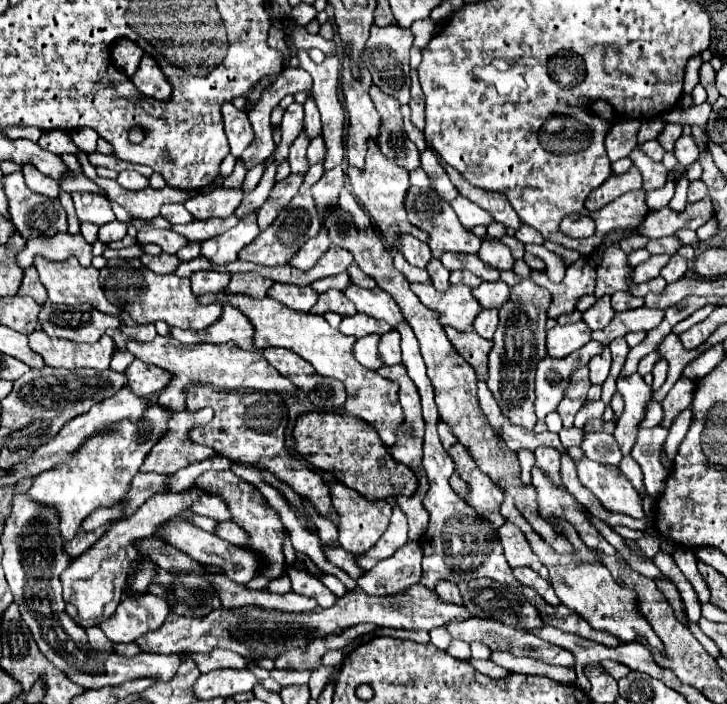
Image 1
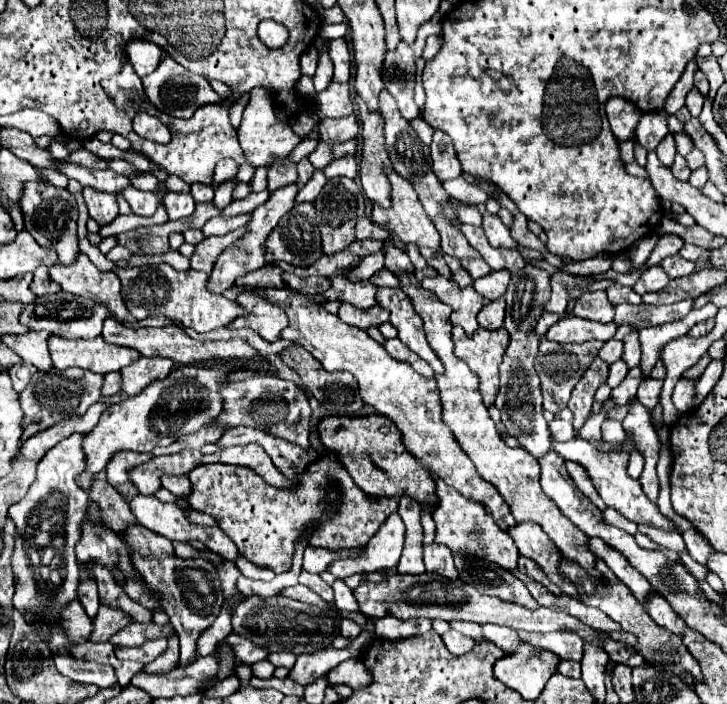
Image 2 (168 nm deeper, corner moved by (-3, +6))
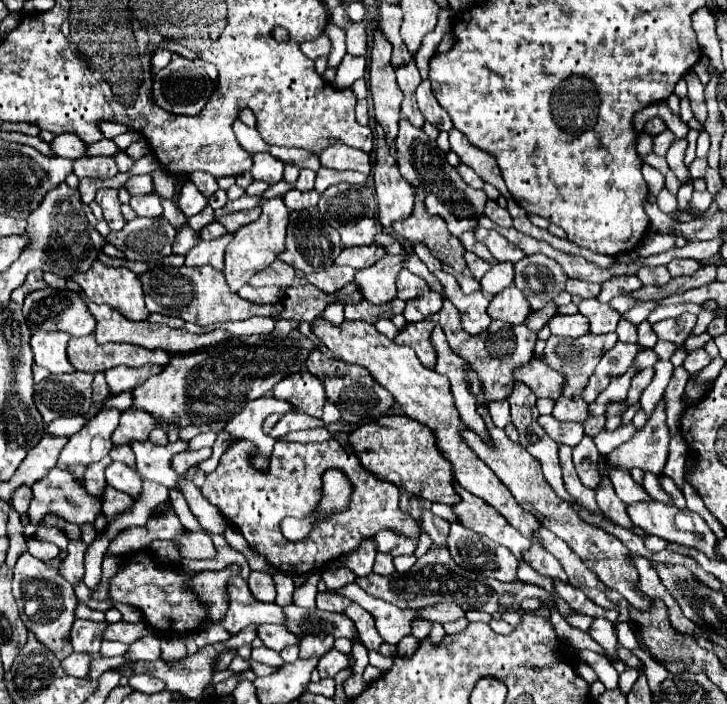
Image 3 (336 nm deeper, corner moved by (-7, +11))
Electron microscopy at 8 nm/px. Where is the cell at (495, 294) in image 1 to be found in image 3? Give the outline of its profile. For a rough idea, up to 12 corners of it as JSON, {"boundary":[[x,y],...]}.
{"boundary":[[497,262],[479,280],[487,294],[513,284],[513,264]]}

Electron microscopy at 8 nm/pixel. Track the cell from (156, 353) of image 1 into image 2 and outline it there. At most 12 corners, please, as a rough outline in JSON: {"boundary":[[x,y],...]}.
{"boundary":[[107,317],[103,339],[175,365],[261,363],[243,339],[195,341],[179,327],[131,329]]}

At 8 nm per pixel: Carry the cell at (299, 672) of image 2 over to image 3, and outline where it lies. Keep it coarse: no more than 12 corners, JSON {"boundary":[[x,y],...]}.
{"boundary":[[305,636],[299,658],[321,658],[333,648],[333,636]]}

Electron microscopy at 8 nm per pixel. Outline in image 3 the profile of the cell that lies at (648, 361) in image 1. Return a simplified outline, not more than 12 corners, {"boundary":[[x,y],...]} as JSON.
{"boundary":[[705,348],[687,352],[683,362],[689,374],[699,372],[711,362]]}

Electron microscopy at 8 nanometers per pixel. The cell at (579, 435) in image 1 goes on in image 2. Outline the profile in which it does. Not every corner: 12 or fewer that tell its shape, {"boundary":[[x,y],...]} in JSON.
{"boundary":[[561,419],[549,423],[555,441],[575,437],[573,425]]}

